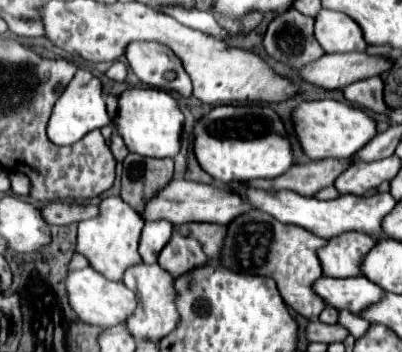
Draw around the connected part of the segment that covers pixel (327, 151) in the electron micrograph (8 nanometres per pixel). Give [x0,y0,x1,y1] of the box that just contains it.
[292,99,376,159]

